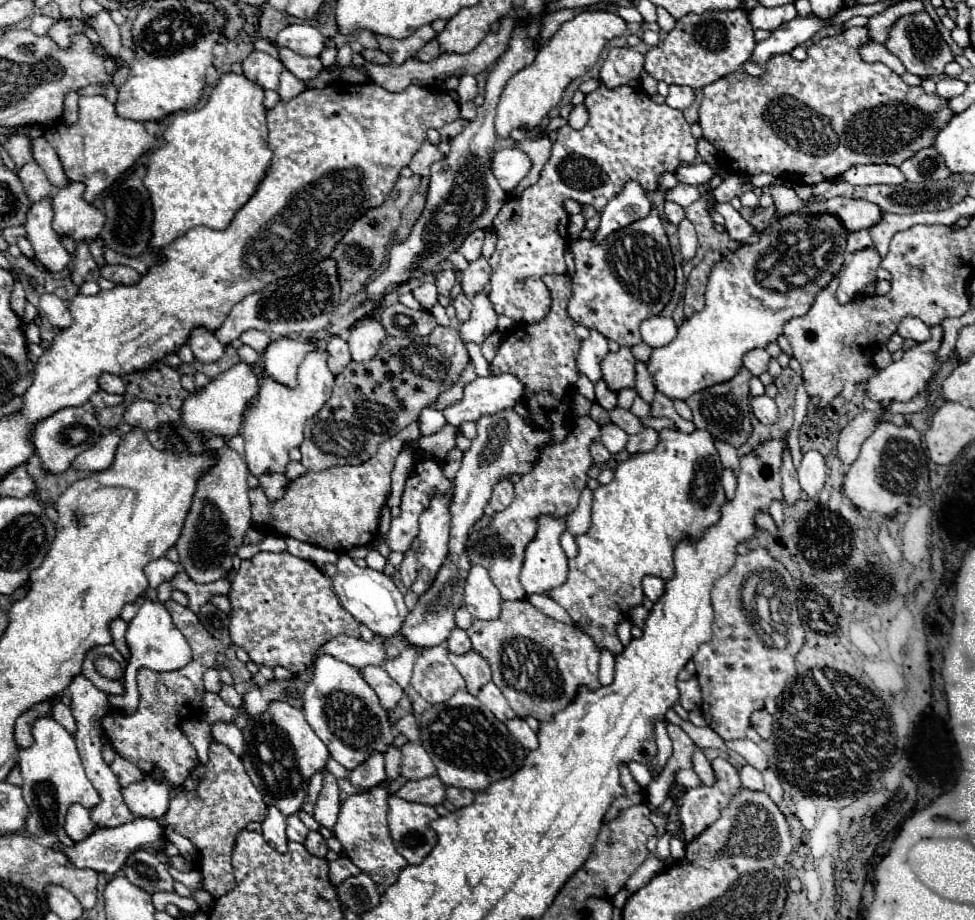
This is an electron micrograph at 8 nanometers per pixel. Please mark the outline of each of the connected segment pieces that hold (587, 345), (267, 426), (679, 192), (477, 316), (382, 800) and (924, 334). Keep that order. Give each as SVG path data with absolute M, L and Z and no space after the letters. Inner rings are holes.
M590 331L590 337L582 341L580 353L578 353L578 369L592 381L596 383L602 373L600 373L600 361L608 353L608 343L606 337L602 337L598 331Z
M314 349L310 351L298 371L298 385L294 389L278 383L278 381L270 381L270 377L262 377L262 381L258 381L260 389L258 389L258 399L256 403L244 413L244 423L242 423L242 435L246 441L246 463L252 475L264 475L266 471L270 473L284 473L290 457L288 451L292 447L300 447L302 439L304 439L304 423L316 415L320 411L320 407L326 403L326 399L330 397L332 391L332 383L334 383L334 375L328 369L328 351L326 349Z
M678 183L676 187L666 191L666 201L698 201L700 199L700 191L692 185L686 183Z
M478 293L472 299L472 313L470 319L460 323L460 337L464 343L478 343L482 341L496 329L496 313L492 309L492 303L488 301L486 293Z
M374 787L366 793L356 793L350 795L338 813L338 821L334 825L334 835L338 837L338 841L342 843L346 855L350 857L350 861L366 875L380 875L384 879L374 879L376 883L382 885L392 885L396 883L400 871L408 865L406 859L394 849L390 833L388 833L388 793L384 787Z
M904 317L898 325L898 333L904 339L914 339L918 343L924 343L930 339L930 327L916 317Z

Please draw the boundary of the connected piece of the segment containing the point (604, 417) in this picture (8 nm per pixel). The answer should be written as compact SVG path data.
M594 403L594 405L592 405L592 409L590 409L590 417L592 417L598 425L608 425L608 423L610 423L608 411L606 411L604 407L600 407L598 403Z

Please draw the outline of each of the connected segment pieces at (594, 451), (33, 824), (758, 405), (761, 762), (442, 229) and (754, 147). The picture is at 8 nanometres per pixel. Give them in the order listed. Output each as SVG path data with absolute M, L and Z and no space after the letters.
M592 441L590 455L592 455L592 459L594 459L596 465L602 465L602 463L606 463L610 459L610 451L600 441Z
M40 717L32 725L32 737L34 743L28 749L20 749L18 753L18 765L22 769L22 793L24 801L30 807L26 829L32 835L44 835L44 833L56 833L64 825L66 809L72 803L80 803L86 809L92 809L98 805L100 797L96 789L90 785L74 737L52 717Z
M760 395L760 397L752 397L750 399L750 407L752 407L752 413L756 415L756 419L764 425L772 425L778 421L778 411L776 411L776 403L774 399L766 397L766 395Z
M738 739L738 741L726 741L726 745L732 749L732 751L736 751L736 753L740 753L750 765L754 765L756 769L766 769L768 767L768 757L766 757L766 753L754 743L754 741L750 741L750 739Z
M532 19L532 23L526 29L514 29L512 41L508 51L498 59L496 67L490 71L488 81L486 81L486 95L484 103L478 107L478 115L474 121L466 125L466 129L456 135L450 141L450 153L442 161L434 163L430 169L430 189L428 189L428 199L426 207L412 227L410 237L394 245L390 249L390 261L388 269L370 281L366 285L366 293L370 301L378 301L388 285L396 283L406 283L410 279L420 279L426 275L434 275L440 267L442 261L446 261L448 253L458 249L462 241L476 229L490 229L494 217L500 213L504 201L506 201L506 191L498 185L496 177L490 171L490 155L496 145L496 129L494 129L494 113L498 105L498 97L506 85L506 81L520 71L522 67L530 65L534 61L534 47L532 47L532 37L540 31L540 21Z
M850 27L836 37L824 37L812 43L804 61L796 61L790 53L782 53L770 57L762 77L734 71L706 85L702 89L704 97L698 111L698 123L702 135L718 149L718 163L730 171L746 171L748 175L770 173L778 179L788 179L790 183L816 185L840 177L852 165L900 165L920 149L930 147L934 137L954 117L946 107L946 99L926 95L922 87L906 85L900 75L884 63L866 63L860 57L860 47L868 43L868 27Z

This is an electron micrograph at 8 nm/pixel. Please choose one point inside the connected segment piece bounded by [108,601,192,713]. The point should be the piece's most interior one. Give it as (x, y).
(154, 642)

